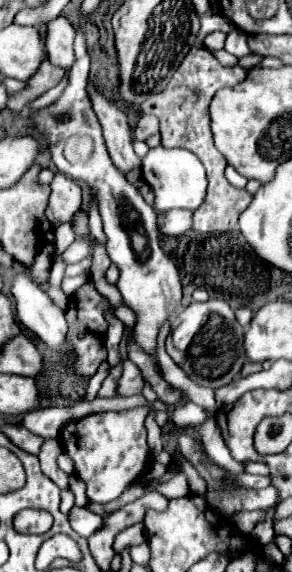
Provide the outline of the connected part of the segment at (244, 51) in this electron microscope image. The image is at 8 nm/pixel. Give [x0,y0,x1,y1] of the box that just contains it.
[224,29,250,57]

